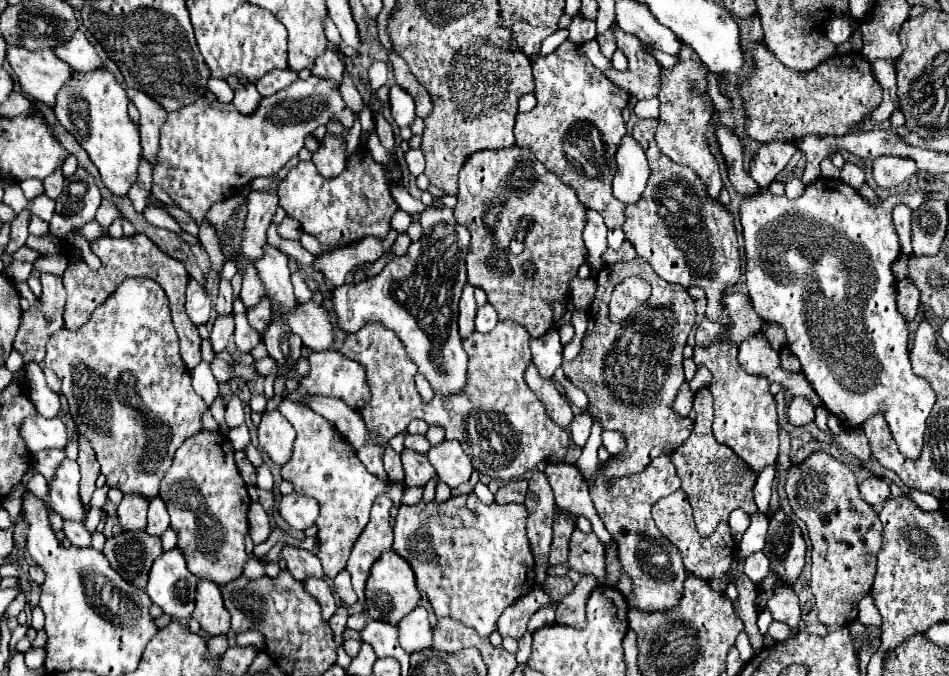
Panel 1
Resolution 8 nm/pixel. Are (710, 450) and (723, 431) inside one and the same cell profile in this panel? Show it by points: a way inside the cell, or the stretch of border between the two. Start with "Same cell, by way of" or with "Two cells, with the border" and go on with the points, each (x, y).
Two cells, with the border (708, 387), (712, 394), (714, 408), (712, 431), (715, 440), (725, 446), (729, 446), (737, 456), (740, 456), (758, 473)

